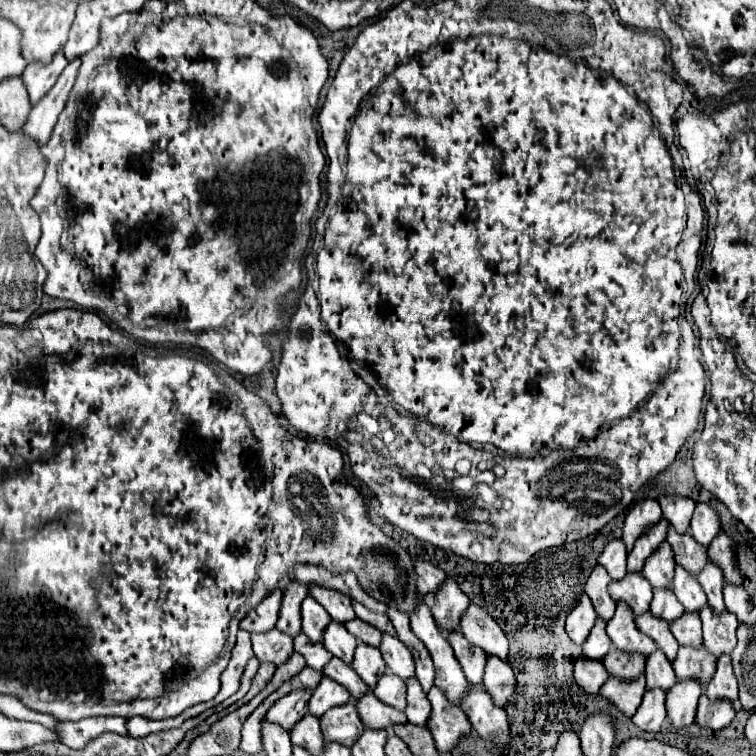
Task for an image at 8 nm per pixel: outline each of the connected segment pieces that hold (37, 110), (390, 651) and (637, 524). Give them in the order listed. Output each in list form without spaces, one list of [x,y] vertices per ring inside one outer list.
[[[80,58],[72,60],[64,68],[64,72],[60,74],[54,88],[42,100],[32,104],[30,116],[28,116],[28,120],[24,124],[24,134],[34,138],[40,146],[48,142],[48,138],[52,134],[52,128],[54,128],[60,112],[64,110],[64,104],[66,104],[66,100],[70,96],[70,90],[74,86],[74,82],[76,82],[78,68],[80,68]]]
[[[382,636],[380,652],[382,652],[382,658],[384,658],[384,662],[386,662],[386,666],[388,666],[390,672],[394,672],[396,676],[400,676],[402,680],[414,676],[414,658],[412,658],[412,652],[398,638]]]
[[[642,498],[634,504],[634,508],[628,512],[624,522],[624,544],[628,550],[632,550],[634,540],[644,534],[652,524],[656,524],[662,518],[660,504],[654,498]]]

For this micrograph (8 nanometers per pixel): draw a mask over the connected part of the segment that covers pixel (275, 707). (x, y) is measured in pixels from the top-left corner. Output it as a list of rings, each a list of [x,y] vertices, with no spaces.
[[[300,688],[300,692],[290,692],[288,696],[282,696],[280,700],[276,700],[276,704],[272,704],[266,720],[290,730],[308,712],[310,696],[312,692],[308,692],[308,688]]]

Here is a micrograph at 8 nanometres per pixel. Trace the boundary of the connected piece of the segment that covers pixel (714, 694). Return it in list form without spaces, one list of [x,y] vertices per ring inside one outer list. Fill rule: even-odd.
[[[720,656],[720,660],[716,662],[716,672],[712,676],[712,682],[708,682],[708,688],[704,688],[704,694],[710,700],[732,700],[736,710],[740,708],[738,684],[736,684],[736,676],[732,672],[730,656]]]

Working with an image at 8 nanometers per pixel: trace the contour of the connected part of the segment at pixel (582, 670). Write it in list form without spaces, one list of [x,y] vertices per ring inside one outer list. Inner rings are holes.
[[[578,658],[574,662],[574,678],[584,692],[596,694],[600,690],[600,686],[608,680],[608,670],[598,660]]]

